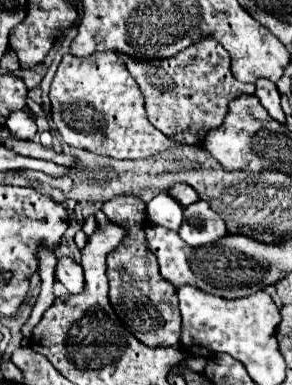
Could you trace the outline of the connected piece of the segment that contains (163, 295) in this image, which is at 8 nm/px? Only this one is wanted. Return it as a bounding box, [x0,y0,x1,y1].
[102,195,182,347]

